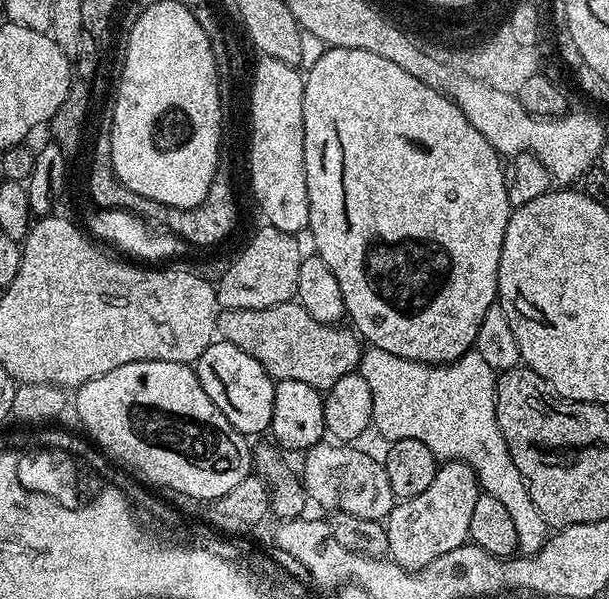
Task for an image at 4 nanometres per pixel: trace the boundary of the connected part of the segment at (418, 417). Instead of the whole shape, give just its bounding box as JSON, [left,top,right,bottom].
[359,346,551,556]

